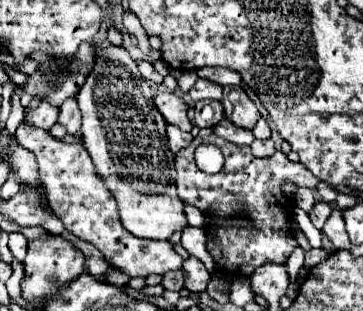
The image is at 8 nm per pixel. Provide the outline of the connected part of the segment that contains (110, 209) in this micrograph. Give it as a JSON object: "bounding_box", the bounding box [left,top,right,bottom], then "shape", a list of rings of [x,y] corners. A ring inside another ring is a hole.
{"bounding_box":[16,123,182,277],"shape":[[[24,123],[16,131],[16,141],[24,149],[34,151],[48,205],[52,207],[56,217],[70,233],[98,247],[112,267],[128,273],[130,277],[148,277],[152,273],[164,275],[168,271],[182,269],[182,257],[168,241],[138,239],[122,227],[116,201],[112,193],[104,187],[104,181],[96,175],[94,163],[82,145],[62,143],[60,139],[50,137],[48,131],[34,129]]]}

